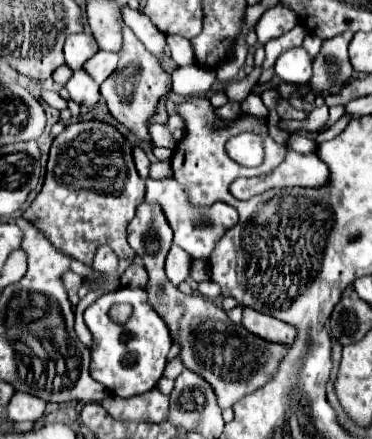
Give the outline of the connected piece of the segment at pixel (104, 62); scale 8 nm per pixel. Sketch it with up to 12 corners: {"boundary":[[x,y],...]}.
{"boundary":[[99,51],[83,65],[101,85],[117,69],[117,53]]}

